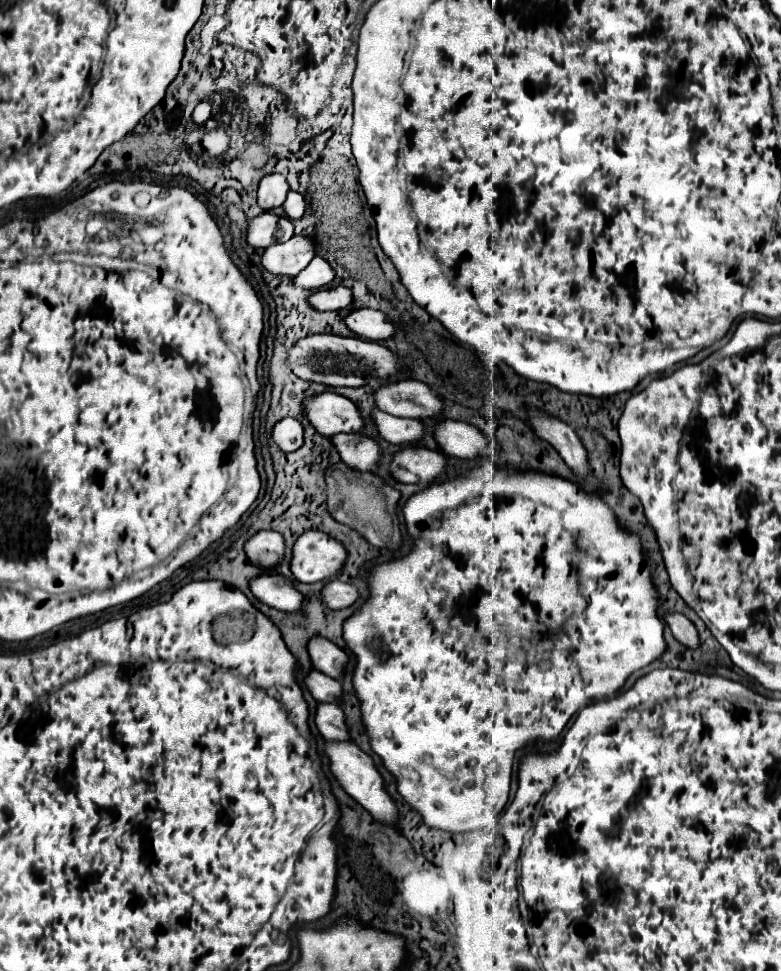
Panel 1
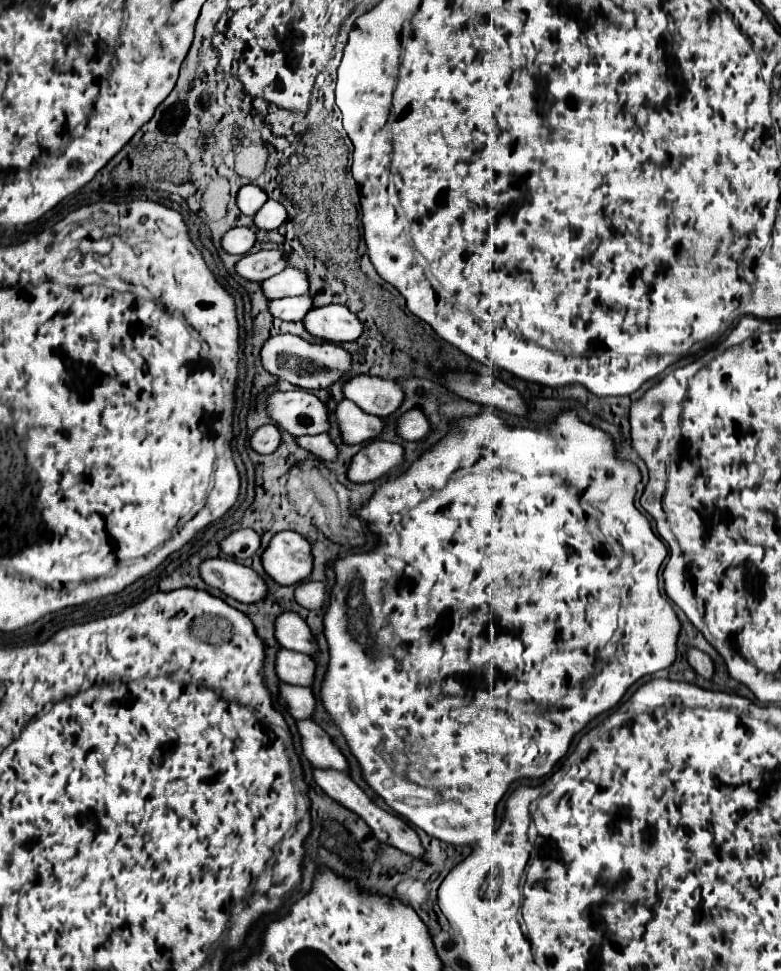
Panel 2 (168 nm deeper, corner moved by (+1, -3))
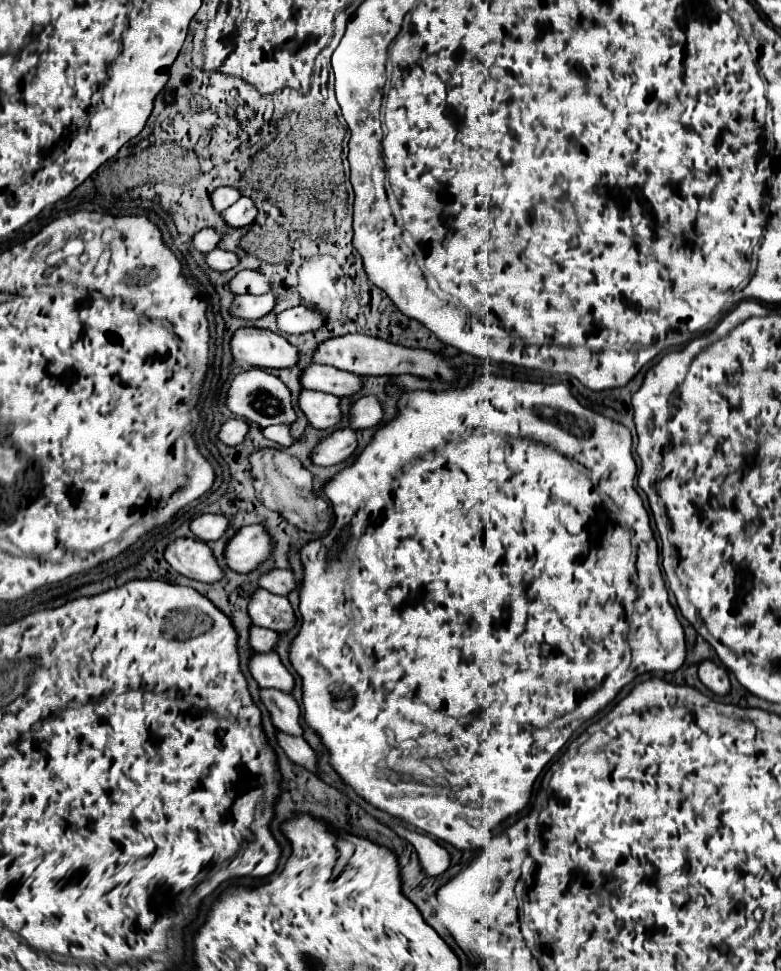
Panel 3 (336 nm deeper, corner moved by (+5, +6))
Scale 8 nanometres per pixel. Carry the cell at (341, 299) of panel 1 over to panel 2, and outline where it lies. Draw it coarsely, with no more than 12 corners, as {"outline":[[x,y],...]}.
{"outline":[[283,297],[269,303],[271,317],[303,321],[311,297]]}

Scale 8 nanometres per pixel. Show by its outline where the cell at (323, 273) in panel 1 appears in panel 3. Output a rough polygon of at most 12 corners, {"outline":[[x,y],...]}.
{"outline":[[241,270],[231,280],[235,294],[267,294],[271,278]]}

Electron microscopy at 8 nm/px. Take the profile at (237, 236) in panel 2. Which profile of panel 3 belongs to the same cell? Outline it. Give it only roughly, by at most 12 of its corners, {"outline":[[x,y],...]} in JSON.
{"outline":[[203,228],[195,234],[193,246],[211,252],[219,246],[221,232]]}

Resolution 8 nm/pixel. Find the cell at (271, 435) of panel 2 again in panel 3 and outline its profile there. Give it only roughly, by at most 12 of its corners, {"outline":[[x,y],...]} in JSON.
{"outline":[[243,418],[227,420],[219,438],[227,446],[241,444],[249,434]]}

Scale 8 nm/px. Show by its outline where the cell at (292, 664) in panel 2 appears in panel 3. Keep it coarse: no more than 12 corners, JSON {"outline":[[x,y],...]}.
{"outline":[[251,626],[251,646],[255,652],[275,652],[279,634]]}

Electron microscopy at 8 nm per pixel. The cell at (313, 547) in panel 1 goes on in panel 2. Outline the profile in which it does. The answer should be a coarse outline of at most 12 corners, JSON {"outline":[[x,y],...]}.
{"outline":[[277,533],[261,553],[265,573],[295,585],[311,573],[311,547]]}

